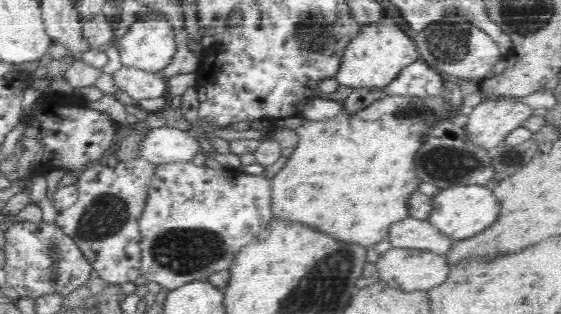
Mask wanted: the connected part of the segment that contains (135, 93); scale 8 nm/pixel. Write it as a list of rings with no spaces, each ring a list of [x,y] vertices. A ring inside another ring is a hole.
[[[122,66],[113,76],[119,89],[126,91],[136,102],[165,97],[169,92],[167,78],[158,73],[146,73],[141,69]]]

